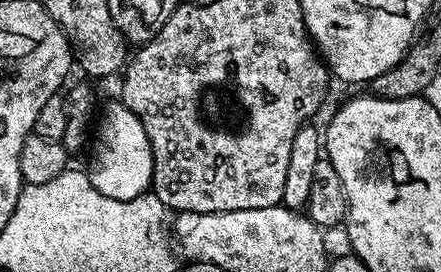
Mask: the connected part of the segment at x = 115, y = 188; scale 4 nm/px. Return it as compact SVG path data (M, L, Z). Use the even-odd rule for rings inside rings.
M115 99L108 105L108 114L94 129L96 146L92 149L92 183L102 195L110 199L129 201L149 192L152 187L152 148L146 135L146 127L136 115L124 105L123 100Z

